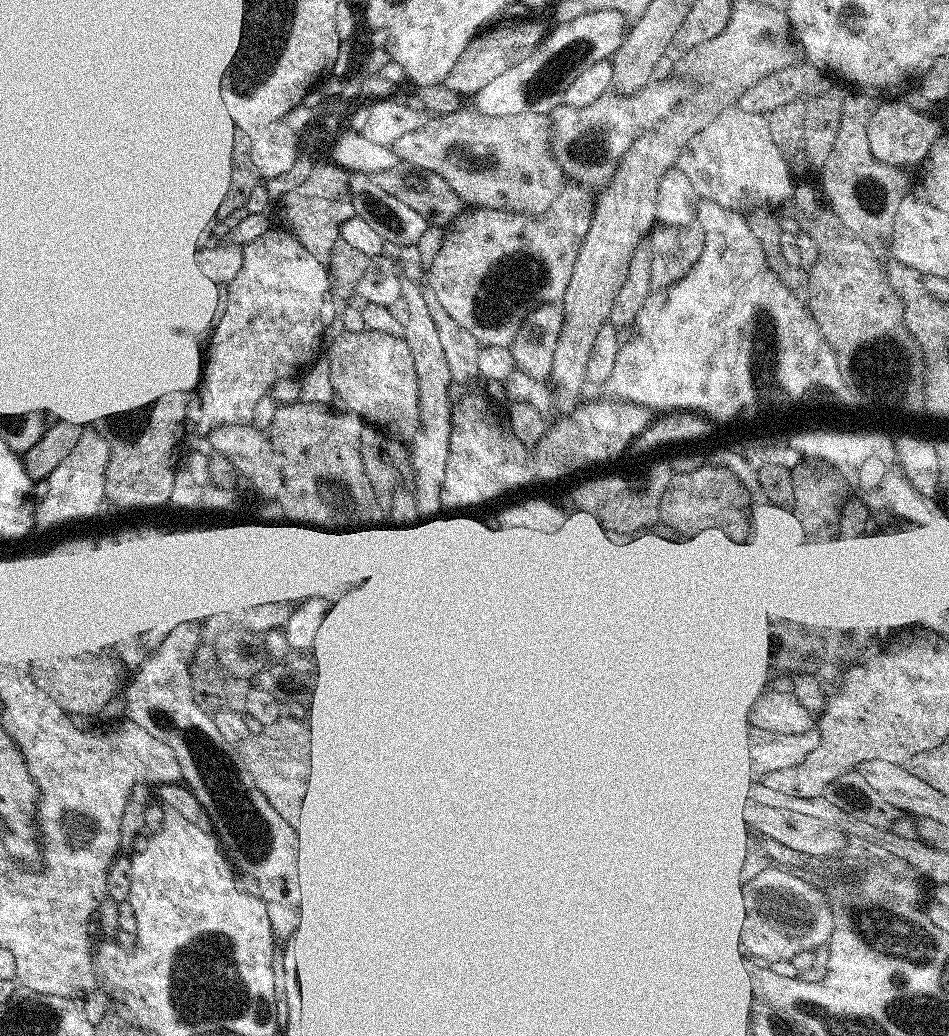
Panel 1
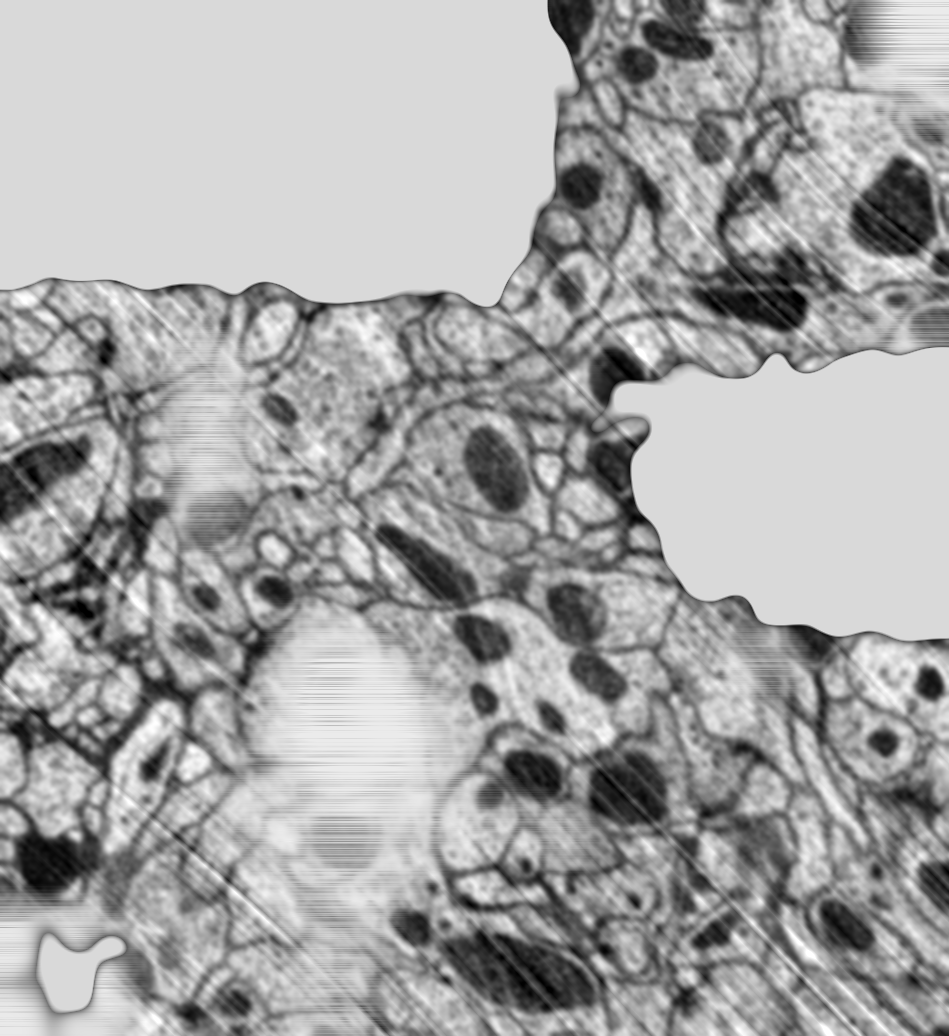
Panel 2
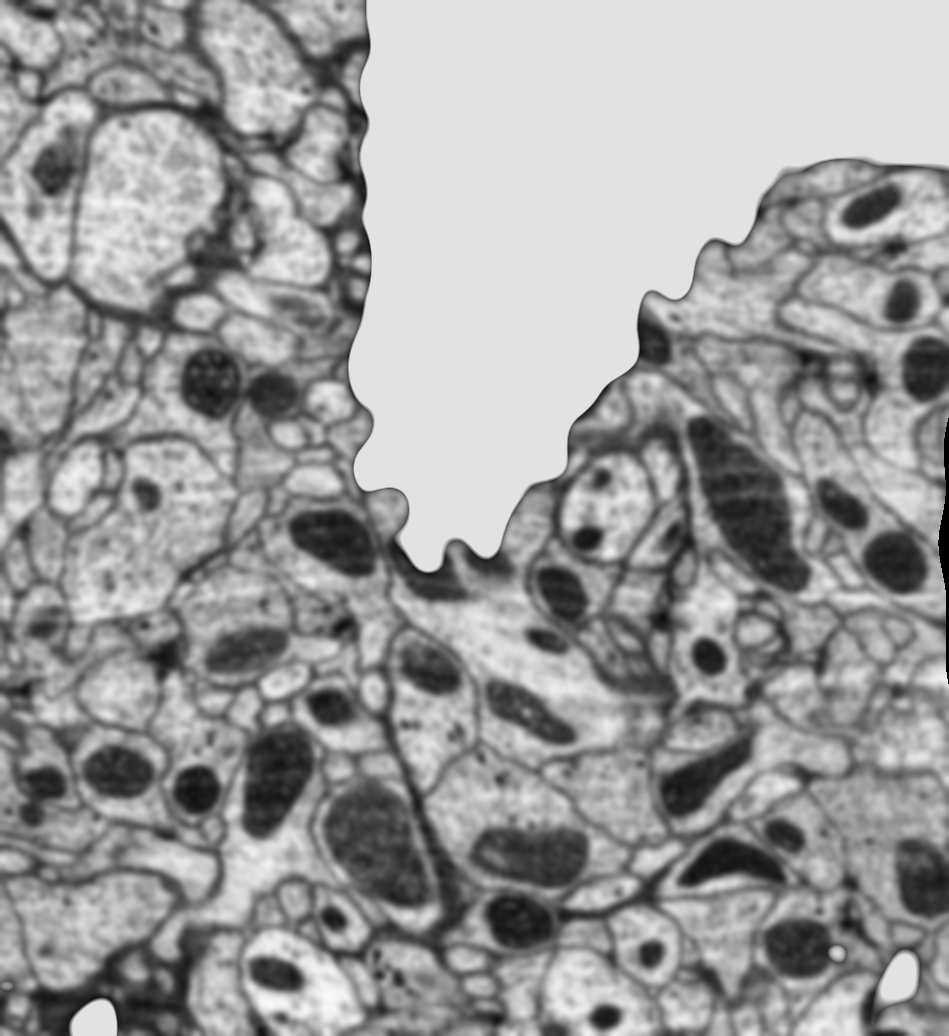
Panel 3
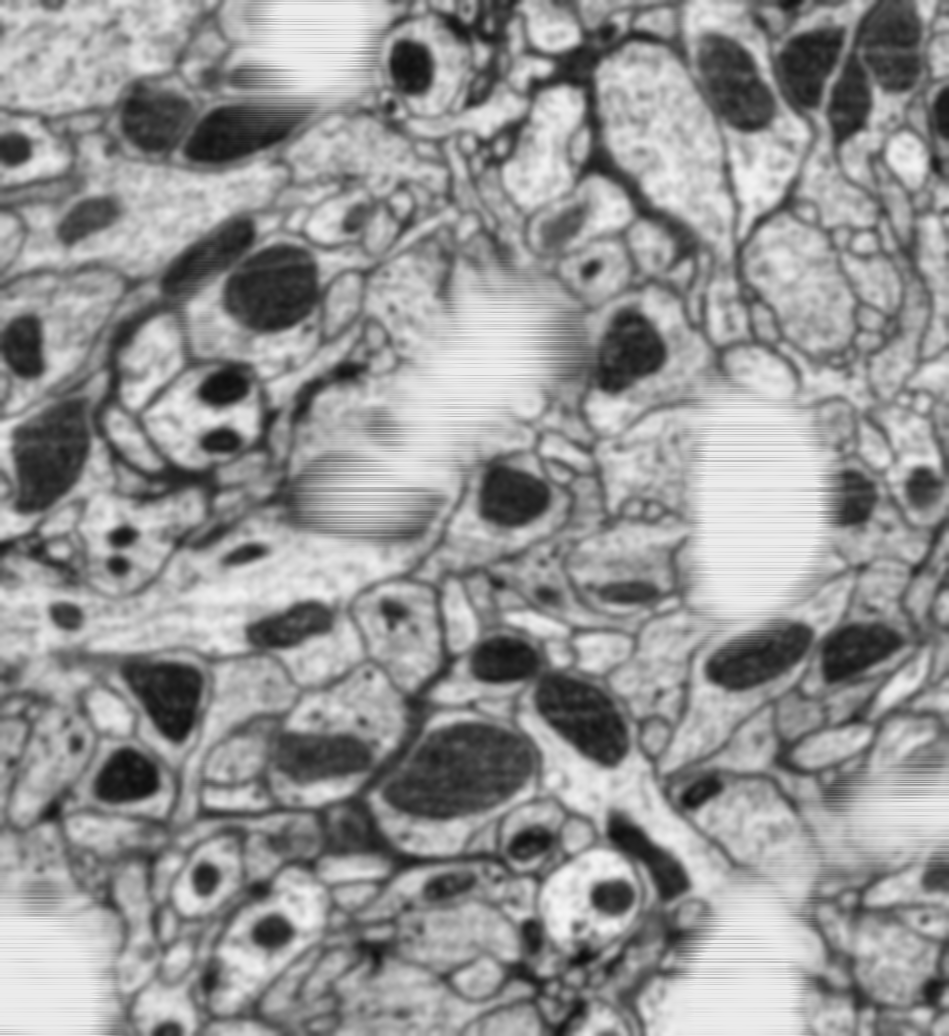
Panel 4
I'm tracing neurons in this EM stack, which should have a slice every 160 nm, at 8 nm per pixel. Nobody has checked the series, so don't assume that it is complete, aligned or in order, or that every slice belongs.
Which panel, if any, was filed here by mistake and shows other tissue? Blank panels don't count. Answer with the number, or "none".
none

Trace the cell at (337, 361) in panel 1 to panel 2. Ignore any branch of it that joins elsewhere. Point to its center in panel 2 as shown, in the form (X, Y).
(425, 557)

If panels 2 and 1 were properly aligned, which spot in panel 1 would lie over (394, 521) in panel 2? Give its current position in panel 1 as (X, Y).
(373, 369)

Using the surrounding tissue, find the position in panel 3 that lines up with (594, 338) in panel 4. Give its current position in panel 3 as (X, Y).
(233, 382)

